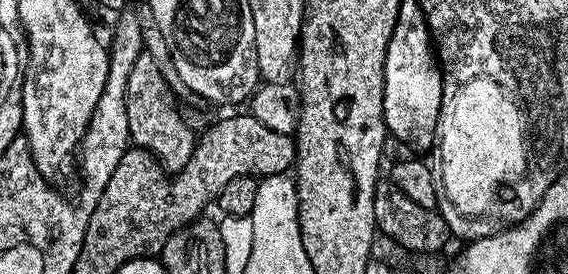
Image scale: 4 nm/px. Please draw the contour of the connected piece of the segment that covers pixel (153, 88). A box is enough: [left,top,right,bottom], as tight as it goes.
[126,53,196,173]

